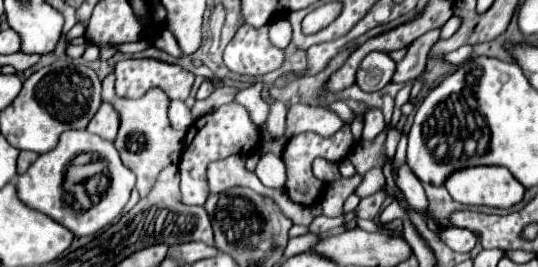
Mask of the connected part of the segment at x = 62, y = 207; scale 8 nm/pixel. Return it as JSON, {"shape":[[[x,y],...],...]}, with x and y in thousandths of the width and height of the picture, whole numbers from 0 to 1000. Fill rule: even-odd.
{"shape":[[[151,483],[151,491],[121,491],[113,498],[110,513],[110,536],[102,543],[102,558],[95,558],[91,573],[84,581],[72,581],[72,596],[54,625],[50,648],[35,655],[32,663],[32,715],[35,715],[35,745],[91,805],[95,820],[102,820],[106,835],[113,835],[117,850],[125,850],[139,888],[162,888],[162,880],[177,880],[180,865],[188,865],[191,850],[206,843],[229,790],[232,760],[240,753],[240,730],[251,700],[251,648],[240,640],[225,596],[221,596],[221,573],[214,558],[210,536],[165,498],[162,483]],[[147,536],[151,536],[151,566],[147,566]],[[147,573],[180,573],[184,596],[195,596],[203,610],[203,648],[214,655],[214,670],[203,670],[203,700],[199,700],[199,730],[188,730],[184,760],[177,760],[177,783],[139,783],[136,760],[121,753],[121,708],[117,708],[117,685],[121,685],[121,640],[125,640],[125,618],[132,610],[132,596],[139,596]]]}

